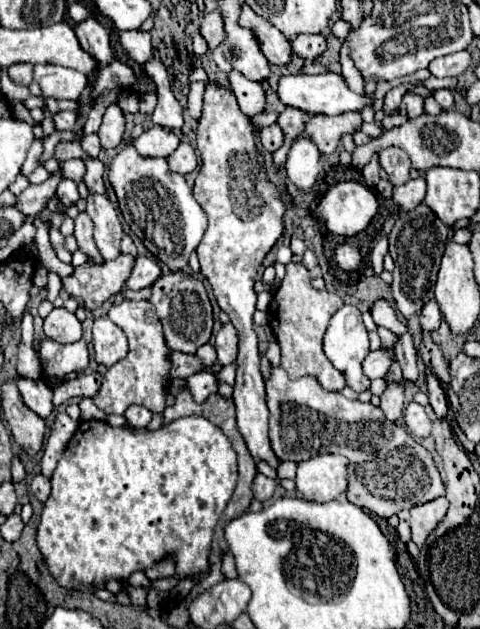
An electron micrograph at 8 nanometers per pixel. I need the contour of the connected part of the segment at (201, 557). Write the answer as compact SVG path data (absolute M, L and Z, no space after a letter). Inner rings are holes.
M183 417L177 419L169 425L163 425L157 431L151 429L137 429L129 423L121 425L121 427L113 427L107 421L81 421L75 435L71 437L69 445L65 447L57 469L53 471L51 477L51 495L49 499L43 503L43 511L39 517L39 525L37 525L37 547L45 559L45 563L49 565L49 571L53 575L53 579L65 587L65 589L79 589L79 591L97 591L103 589L107 581L111 579L127 579L131 573L135 571L145 571L149 567L153 567L157 561L161 561L164 557L173 556L176 564L175 574L170 578L163 578L154 581L153 587L160 591L171 591L181 579L189 579L189 577L197 577L199 573L207 573L209 571L209 551L211 551L211 539L213 539L213 529L217 525L217 519L221 517L227 501L231 499L233 491L237 485L237 453L233 453L233 445L229 441L229 437L225 437L225 433L221 429L217 429L217 425L213 425L209 419L205 417Z

